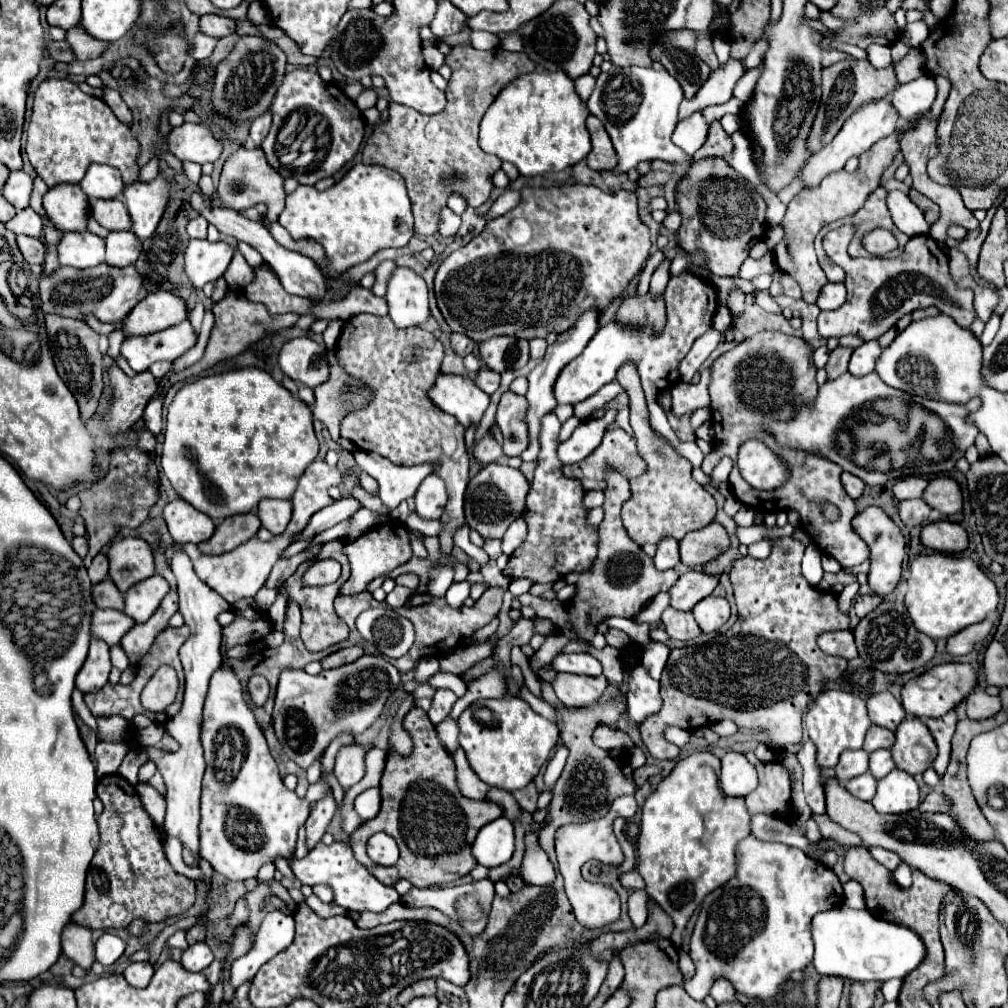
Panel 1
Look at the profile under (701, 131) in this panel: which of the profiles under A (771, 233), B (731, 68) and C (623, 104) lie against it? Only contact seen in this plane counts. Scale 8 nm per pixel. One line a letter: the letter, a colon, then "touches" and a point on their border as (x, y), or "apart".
A: apart
B: touches (690, 115)
C: touches (676, 145)

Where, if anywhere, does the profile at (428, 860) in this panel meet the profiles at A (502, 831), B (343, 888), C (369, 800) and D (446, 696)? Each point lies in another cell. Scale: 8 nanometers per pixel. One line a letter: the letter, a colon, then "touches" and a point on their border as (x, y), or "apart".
A: touches (476, 836)
B: touches (367, 868)
C: touches (379, 808)
D: touches (430, 720)

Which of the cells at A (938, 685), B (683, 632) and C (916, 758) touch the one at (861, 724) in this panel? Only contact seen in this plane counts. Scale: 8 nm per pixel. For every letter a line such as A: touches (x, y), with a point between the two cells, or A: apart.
A: apart
B: apart
C: apart

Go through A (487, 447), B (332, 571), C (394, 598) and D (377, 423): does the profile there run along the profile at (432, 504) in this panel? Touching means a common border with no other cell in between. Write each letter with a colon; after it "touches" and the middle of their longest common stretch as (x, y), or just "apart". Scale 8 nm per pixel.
A: apart
B: apart
C: apart
D: touches (446, 490)

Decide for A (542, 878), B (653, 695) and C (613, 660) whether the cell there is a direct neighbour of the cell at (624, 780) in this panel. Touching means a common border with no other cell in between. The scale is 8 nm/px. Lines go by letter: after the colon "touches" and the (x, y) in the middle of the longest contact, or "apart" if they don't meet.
A: touches (542, 849)
B: touches (627, 685)
C: touches (621, 667)

